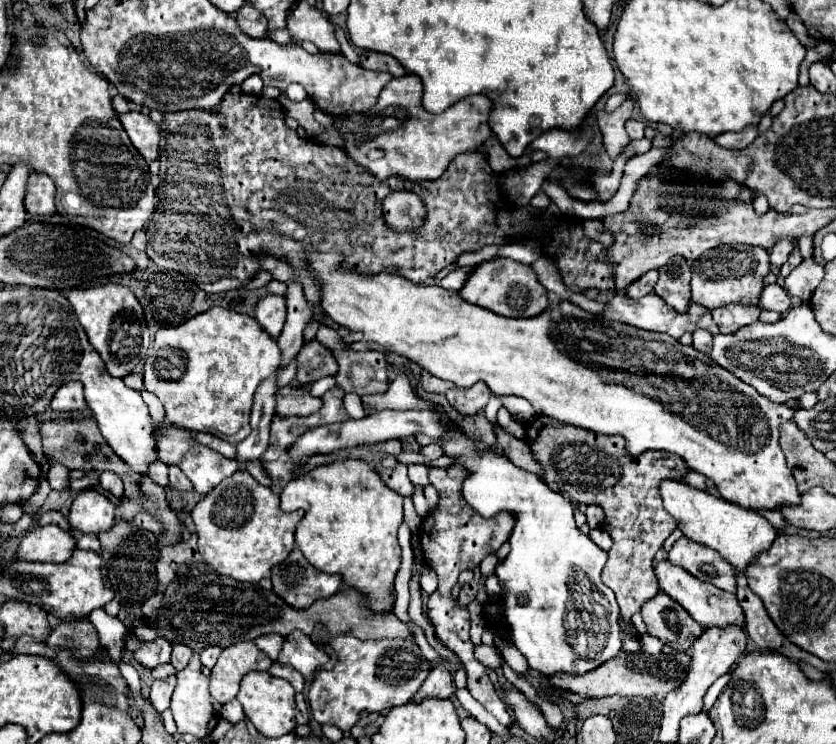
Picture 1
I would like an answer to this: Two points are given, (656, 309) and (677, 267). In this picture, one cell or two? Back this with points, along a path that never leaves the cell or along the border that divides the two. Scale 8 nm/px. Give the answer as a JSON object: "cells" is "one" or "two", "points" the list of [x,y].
{"cells":"two","points":[[652,294],[657,294],[670,308],[675,309],[679,313],[688,313],[691,302]]}

